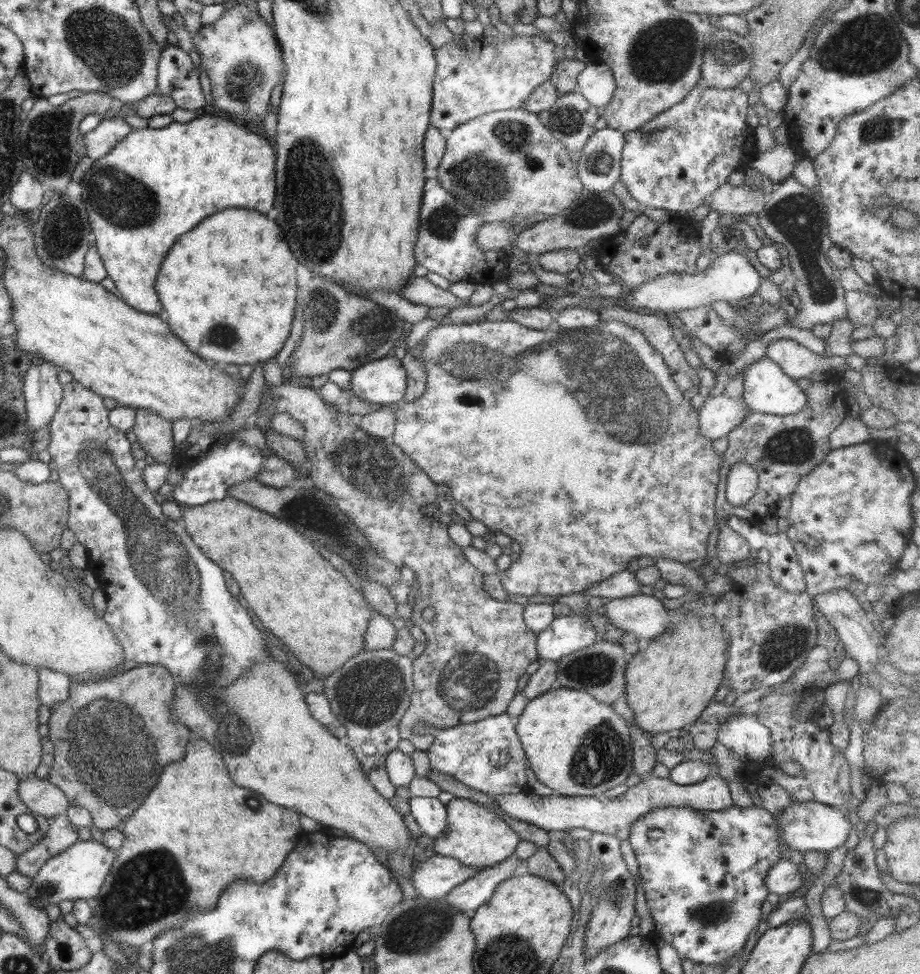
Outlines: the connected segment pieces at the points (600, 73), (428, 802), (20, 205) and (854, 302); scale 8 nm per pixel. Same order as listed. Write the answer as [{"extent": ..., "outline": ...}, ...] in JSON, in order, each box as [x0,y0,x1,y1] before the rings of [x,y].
[{"extent":[576,61,615,110],"outline":[[[587,61],[585,68],[577,75],[576,90],[596,110],[605,107],[611,101],[615,90],[611,70],[603,63]]]},{"extent":[408,797,447,840],"outline":[[[410,797],[408,801],[410,815],[420,828],[419,834],[433,840],[439,837],[447,826],[445,805],[437,797]]]},{"extent":[8,170,46,215],"outline":[[[24,170],[12,186],[8,201],[17,211],[34,215],[46,200],[45,194],[46,189],[42,184],[39,184],[34,175]]]},{"extent":[844,290,878,327],"outline":[[[845,290],[844,302],[846,307],[845,318],[849,319],[854,327],[870,326],[878,317],[876,299],[869,291]]]}]

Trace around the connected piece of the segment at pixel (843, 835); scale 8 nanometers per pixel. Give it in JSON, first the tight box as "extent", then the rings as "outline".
{"extent":[776,801,852,854],"outline":[[[793,801],[782,810],[782,816],[777,820],[776,827],[778,837],[784,841],[788,852],[797,850],[801,854],[809,851],[828,853],[845,843],[851,829],[852,826],[845,820],[840,808],[813,801],[803,803]]]}

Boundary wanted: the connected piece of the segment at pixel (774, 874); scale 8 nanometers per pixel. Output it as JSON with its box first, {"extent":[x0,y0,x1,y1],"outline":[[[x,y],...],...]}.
{"extent":[764,858,801,894],"outline":[[[783,858],[767,870],[764,884],[771,894],[787,894],[793,893],[801,886],[801,878],[797,865]]]}

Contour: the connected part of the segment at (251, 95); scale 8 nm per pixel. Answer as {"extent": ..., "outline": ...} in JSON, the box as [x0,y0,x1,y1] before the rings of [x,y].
{"extent":[192,1,285,122],"outline":[[[240,1],[230,3],[230,6],[223,10],[219,19],[203,25],[197,30],[197,34],[192,36],[192,45],[200,56],[201,68],[209,78],[213,105],[231,114],[233,118],[261,122],[264,116],[267,115],[271,89],[279,80],[283,82],[285,72],[283,72],[283,58],[281,50],[277,46],[273,28],[267,26],[257,10],[251,8],[251,6],[240,4]]]}

